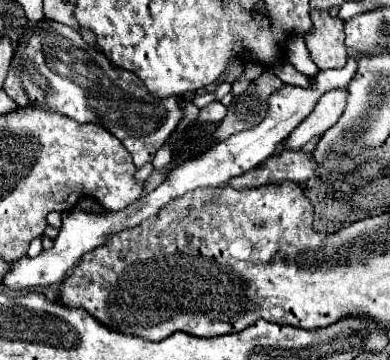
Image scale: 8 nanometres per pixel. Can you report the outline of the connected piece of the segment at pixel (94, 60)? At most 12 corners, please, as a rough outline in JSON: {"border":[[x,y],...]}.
{"border":[[60,22],[16,48],[32,104],[112,132],[134,166],[182,120]]}

